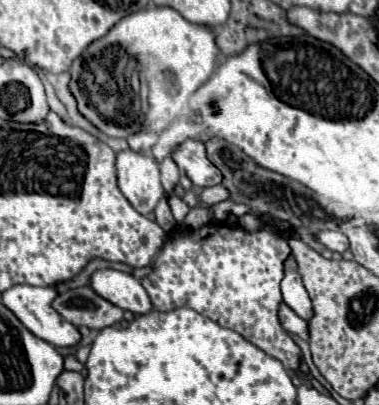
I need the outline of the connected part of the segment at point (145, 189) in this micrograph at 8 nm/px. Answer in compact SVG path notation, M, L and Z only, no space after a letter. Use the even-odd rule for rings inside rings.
M131 149L117 153L117 185L125 199L141 215L149 215L163 197L159 181L159 165L151 155L135 153Z

